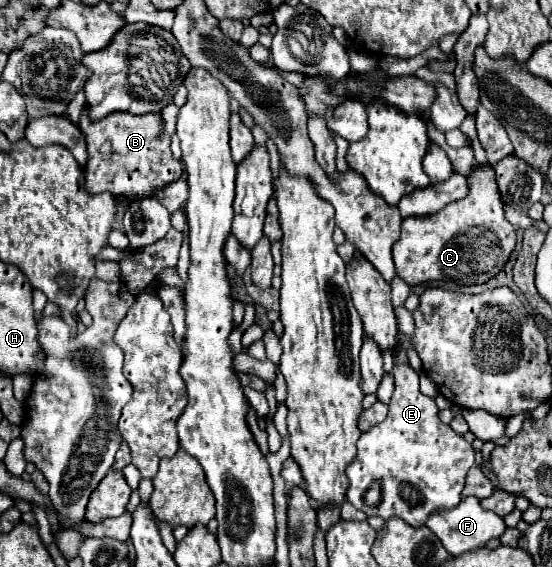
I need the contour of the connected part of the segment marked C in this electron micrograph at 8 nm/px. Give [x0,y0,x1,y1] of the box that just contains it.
[392,163,516,285]

